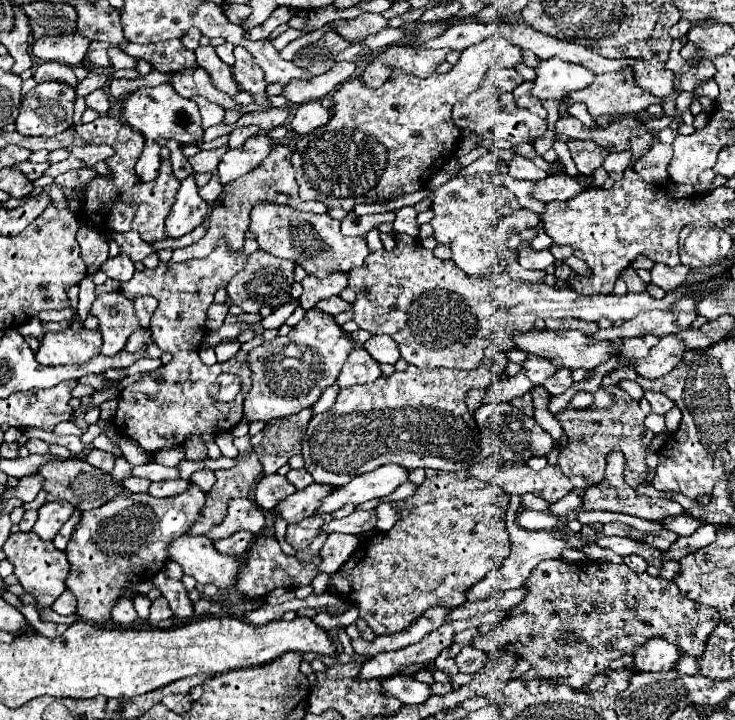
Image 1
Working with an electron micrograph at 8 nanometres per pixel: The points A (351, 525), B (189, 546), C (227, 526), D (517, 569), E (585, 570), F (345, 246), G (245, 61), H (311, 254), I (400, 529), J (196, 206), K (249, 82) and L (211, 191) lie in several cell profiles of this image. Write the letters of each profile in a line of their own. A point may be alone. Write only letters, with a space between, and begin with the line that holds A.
A
B
C
D
E
F H
G K
I
J
L

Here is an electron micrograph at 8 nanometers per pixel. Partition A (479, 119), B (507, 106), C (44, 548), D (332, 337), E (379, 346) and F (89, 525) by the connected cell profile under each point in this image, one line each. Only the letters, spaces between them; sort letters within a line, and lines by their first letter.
A B
C
D
E
F

